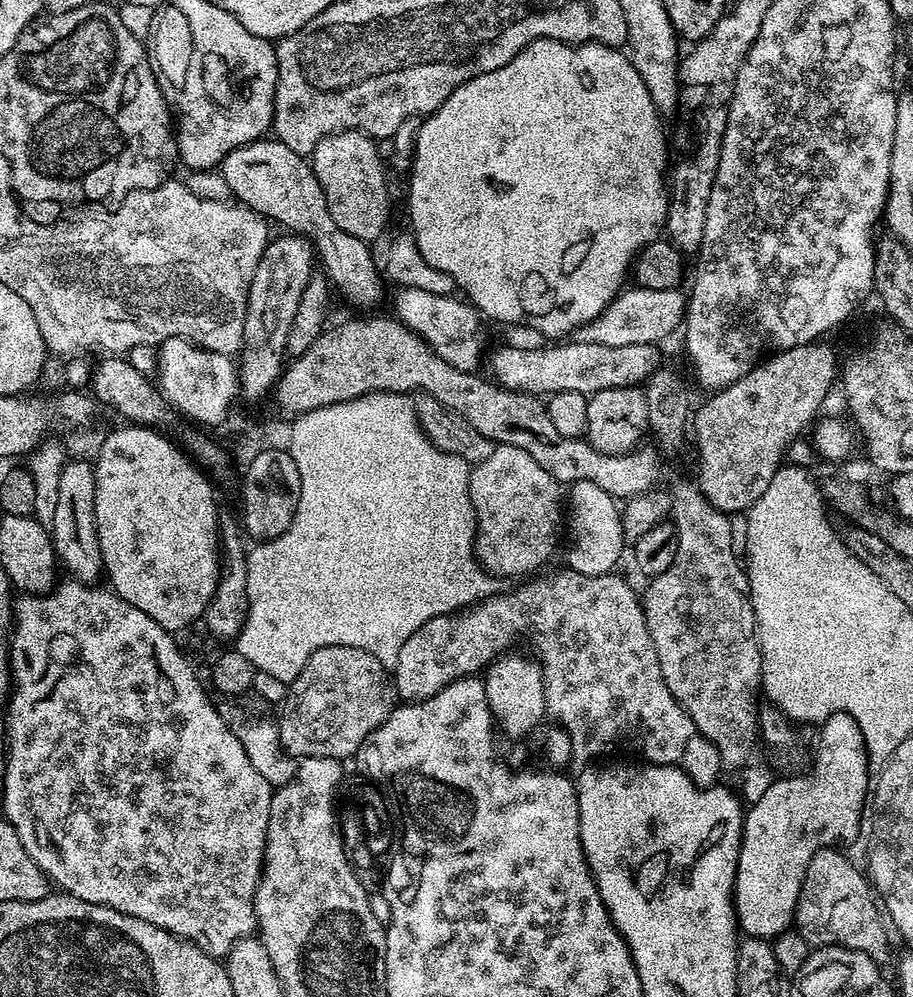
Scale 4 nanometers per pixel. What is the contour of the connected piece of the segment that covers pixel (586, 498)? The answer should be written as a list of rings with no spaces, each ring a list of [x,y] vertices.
[[[578,482],[571,485],[566,496],[566,504],[572,509],[566,512],[566,536],[572,541],[568,544],[567,567],[578,574],[600,576],[604,572],[612,572],[620,560],[620,551],[626,547],[624,530],[621,522],[622,508],[617,497],[606,494],[602,486],[594,486],[594,482]]]

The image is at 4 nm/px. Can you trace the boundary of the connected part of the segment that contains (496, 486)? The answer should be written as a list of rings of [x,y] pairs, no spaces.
[[[505,444],[495,445],[490,454],[490,458],[486,458],[480,464],[475,465],[468,473],[468,493],[470,494],[472,509],[476,515],[476,543],[474,545],[474,555],[477,565],[483,568],[485,572],[489,572],[491,576],[497,578],[503,578],[503,576],[520,576],[516,578],[524,578],[529,574],[539,573],[541,569],[543,569],[540,567],[555,554],[556,535],[558,535],[559,532],[561,535],[562,532],[562,492],[560,496],[560,491],[562,491],[560,481],[555,480],[550,474],[546,474],[546,470],[542,470],[542,466],[538,466],[538,462],[534,462],[534,458],[530,458],[530,454],[526,454],[526,450],[518,450],[518,446],[506,446]]]

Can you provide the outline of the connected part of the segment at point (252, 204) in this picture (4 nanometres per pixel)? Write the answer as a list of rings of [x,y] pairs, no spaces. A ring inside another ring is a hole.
[[[261,138],[226,154],[224,161],[218,165],[218,172],[224,181],[225,189],[229,193],[232,191],[236,195],[233,197],[245,208],[267,218],[273,225],[281,224],[284,227],[281,229],[289,233],[307,236],[312,241],[319,267],[320,264],[324,267],[321,268],[323,275],[328,277],[335,291],[337,288],[342,295],[357,300],[364,308],[370,307],[383,294],[385,281],[382,279],[381,269],[379,267],[376,269],[376,260],[368,249],[371,248],[369,241],[359,240],[346,234],[337,226],[334,218],[330,218],[330,210],[326,206],[326,194],[322,194],[322,186],[318,186],[318,178],[314,174],[311,163],[305,157],[290,150],[290,146],[286,146],[278,139]]]

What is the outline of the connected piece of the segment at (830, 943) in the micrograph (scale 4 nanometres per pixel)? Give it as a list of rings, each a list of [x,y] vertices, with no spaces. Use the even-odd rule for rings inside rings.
[[[835,847],[822,848],[814,854],[814,858],[810,858],[810,866],[806,866],[806,878],[802,882],[802,890],[796,903],[795,931],[799,932],[813,949],[839,946],[855,952],[865,952],[871,960],[884,962],[888,956],[888,936],[884,933],[886,920],[882,915],[878,897],[869,877],[861,869],[860,873],[840,852],[843,851]]]

